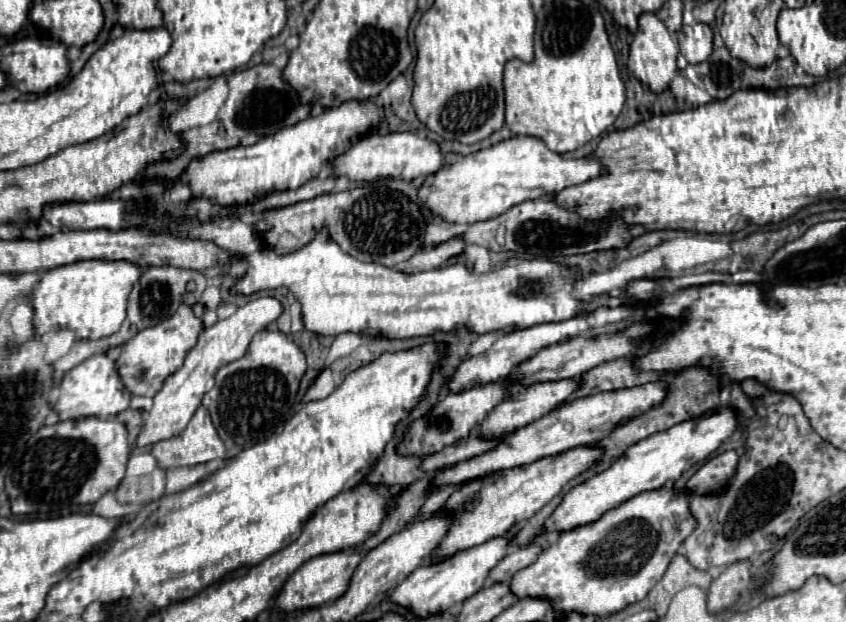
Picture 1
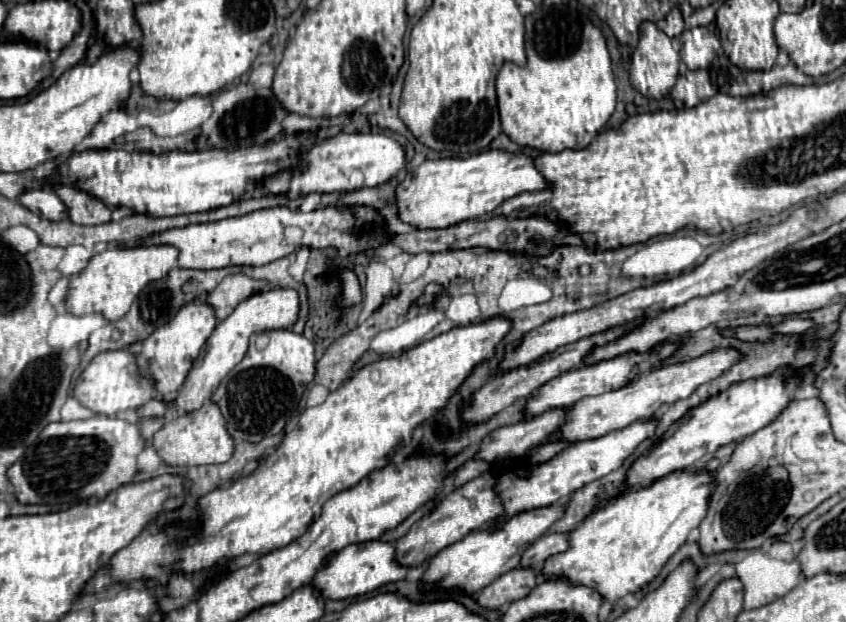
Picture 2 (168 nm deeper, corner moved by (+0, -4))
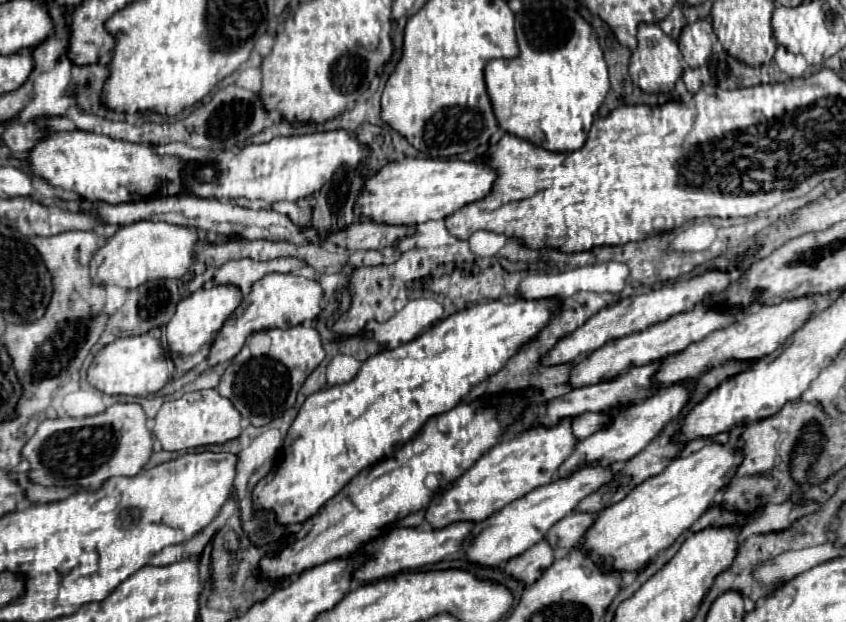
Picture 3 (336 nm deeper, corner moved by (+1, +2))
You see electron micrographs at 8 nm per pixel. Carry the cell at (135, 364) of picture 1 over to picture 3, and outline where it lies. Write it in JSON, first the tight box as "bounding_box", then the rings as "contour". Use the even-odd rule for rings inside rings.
{"bounding_box":[160,285,242,375],"contour":[[[220,285],[212,289],[198,289],[196,293],[192,293],[190,297],[178,303],[174,317],[160,329],[160,339],[166,339],[168,349],[178,355],[178,365],[176,365],[178,375],[184,375],[188,369],[194,369],[198,363],[202,363],[208,357],[214,337],[218,335],[228,315],[238,307],[240,299],[242,293],[238,287]]]}

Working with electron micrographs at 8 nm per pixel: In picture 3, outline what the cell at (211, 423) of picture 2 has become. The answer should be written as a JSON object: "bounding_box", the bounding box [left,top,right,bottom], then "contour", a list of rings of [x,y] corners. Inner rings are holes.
{"bounding_box":[152,389,242,451],"contour":[[[216,389],[184,393],[176,401],[166,401],[154,419],[152,429],[154,437],[162,443],[164,451],[184,451],[206,445],[224,445],[226,441],[236,439],[240,431],[242,431],[240,413],[226,397],[220,397]]]}

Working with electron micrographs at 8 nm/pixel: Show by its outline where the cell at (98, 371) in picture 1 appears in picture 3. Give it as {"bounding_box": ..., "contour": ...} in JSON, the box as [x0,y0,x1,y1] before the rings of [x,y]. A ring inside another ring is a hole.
{"bounding_box":[88,333,174,397],"contour":[[[144,333],[138,337],[116,339],[98,351],[92,365],[88,367],[88,383],[90,387],[102,391],[104,395],[130,395],[130,397],[146,397],[160,391],[168,381],[174,379],[174,363],[160,347],[158,339],[152,333]]]}

